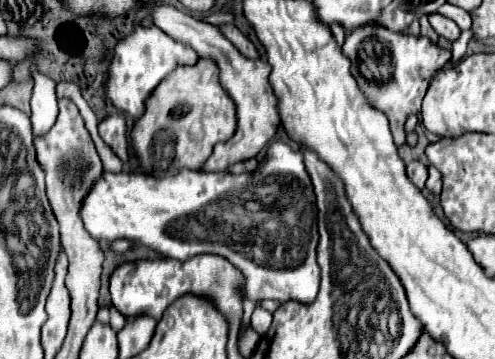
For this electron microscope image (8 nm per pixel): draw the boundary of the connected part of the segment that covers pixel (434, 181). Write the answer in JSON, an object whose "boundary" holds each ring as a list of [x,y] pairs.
{"boundary":[[[430,166],[428,168],[428,182],[426,182],[425,187],[432,192],[432,194],[440,194],[442,191],[442,174],[436,171],[436,168]]]}

